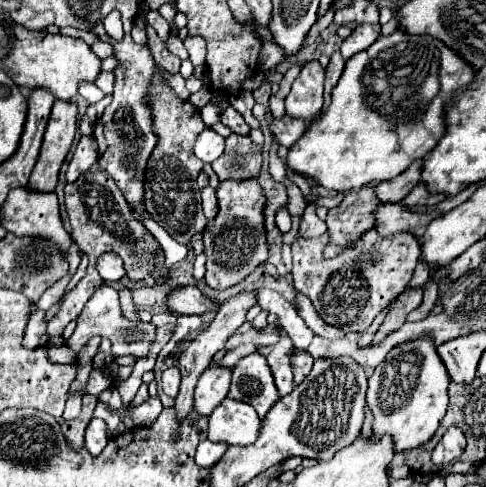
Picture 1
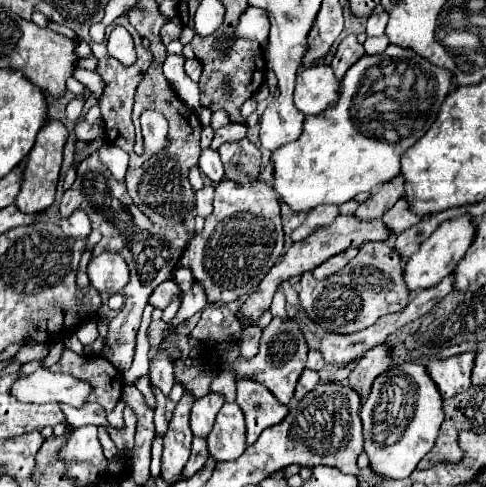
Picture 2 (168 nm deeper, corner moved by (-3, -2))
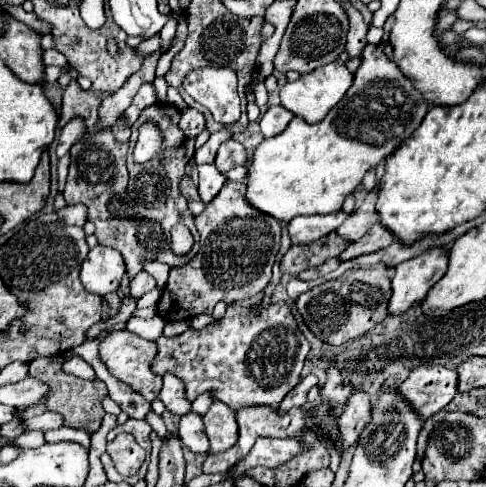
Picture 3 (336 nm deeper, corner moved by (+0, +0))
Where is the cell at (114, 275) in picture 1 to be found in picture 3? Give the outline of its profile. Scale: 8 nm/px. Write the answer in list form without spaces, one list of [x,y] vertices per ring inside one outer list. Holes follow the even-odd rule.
[[[95,246],[89,250],[81,266],[83,286],[99,296],[115,292],[119,288],[121,276],[125,274],[125,262],[121,254],[107,246]]]

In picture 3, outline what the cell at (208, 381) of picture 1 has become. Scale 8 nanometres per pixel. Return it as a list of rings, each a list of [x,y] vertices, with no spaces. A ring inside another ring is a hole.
[[[193,412],[181,416],[179,438],[193,454],[207,454],[209,452],[209,440],[205,436],[205,426],[201,424],[201,416],[197,416]]]

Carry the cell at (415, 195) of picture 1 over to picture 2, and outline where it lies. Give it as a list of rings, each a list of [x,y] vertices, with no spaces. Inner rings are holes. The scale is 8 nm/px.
[[[400,198],[384,216],[382,216],[382,220],[384,220],[384,224],[392,230],[392,234],[400,234],[400,232],[404,232],[406,228],[410,228],[412,224],[416,224],[416,222],[420,222],[424,216],[420,216],[420,214],[414,214],[412,210],[410,210],[410,206],[408,206],[408,202],[404,200],[404,198]]]

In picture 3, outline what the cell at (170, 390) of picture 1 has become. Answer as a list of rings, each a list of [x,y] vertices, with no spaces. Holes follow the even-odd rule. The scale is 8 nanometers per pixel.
[[[121,330],[121,332],[111,332],[107,334],[101,344],[99,344],[99,358],[101,362],[109,368],[111,376],[115,376],[117,380],[125,382],[131,390],[139,392],[147,402],[153,402],[161,390],[161,378],[153,376],[153,372],[149,372],[149,362],[153,360],[153,354],[157,352],[155,342],[145,340],[129,330]]]

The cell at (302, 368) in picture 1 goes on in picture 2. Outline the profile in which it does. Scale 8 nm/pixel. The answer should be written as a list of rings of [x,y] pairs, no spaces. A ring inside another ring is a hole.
[[[304,370],[302,372],[302,376],[300,376],[300,380],[298,380],[298,384],[296,384],[296,394],[294,394],[294,398],[296,400],[300,400],[308,390],[312,390],[312,386],[316,386],[316,382],[320,380],[320,376],[318,376],[318,372],[316,370]]]

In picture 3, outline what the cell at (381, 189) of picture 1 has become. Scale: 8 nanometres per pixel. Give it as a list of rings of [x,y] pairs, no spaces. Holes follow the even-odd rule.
[[[373,188],[367,198],[363,200],[363,204],[347,216],[347,220],[335,230],[343,240],[347,240],[349,244],[357,242],[375,222],[377,222],[377,210],[375,210],[375,202],[377,202],[377,188]]]

